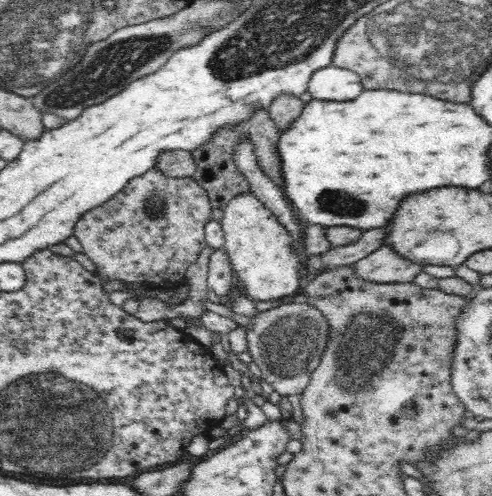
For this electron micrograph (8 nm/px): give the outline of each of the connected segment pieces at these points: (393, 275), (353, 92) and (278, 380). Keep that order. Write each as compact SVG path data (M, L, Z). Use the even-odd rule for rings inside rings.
M386 244L352 265L360 277L380 284L412 283L423 265L406 260Z
M332 64L312 74L308 93L312 95L314 101L344 102L344 100L356 100L364 90L361 78L356 72Z
M287 303L284 305L271 308L269 310L259 312L253 318L254 326L252 330L247 332L248 351L252 355L253 362L255 362L262 371L262 380L272 385L273 390L279 392L281 396L288 396L289 394L298 394L307 387L311 372L315 371L321 357L326 349L326 342L328 342L329 330L328 321L326 317L312 306L310 303Z

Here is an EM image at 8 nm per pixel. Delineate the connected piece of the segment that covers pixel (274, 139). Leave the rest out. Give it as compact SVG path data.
M256 112L250 120L250 138L254 144L256 162L262 169L262 174L270 178L280 191L284 192L284 178L282 178L282 160L278 154L278 128L270 120L268 112Z

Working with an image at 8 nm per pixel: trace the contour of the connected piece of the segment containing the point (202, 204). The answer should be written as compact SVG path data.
M154 168L146 174L130 180L130 182L128 182L118 194L115 194L108 200L104 206L86 212L75 224L73 236L79 240L82 248L84 248L83 253L96 264L98 273L106 278L106 280L116 279L131 284L142 284L143 282L150 282L153 278L161 278L168 282L170 287L176 287L180 284L186 284L187 279L185 273L188 267L196 262L196 259L199 258L199 254L207 247L205 226L212 221L212 211L212 202L208 196L208 191L203 186L200 186L193 177L172 178L166 176L160 169Z

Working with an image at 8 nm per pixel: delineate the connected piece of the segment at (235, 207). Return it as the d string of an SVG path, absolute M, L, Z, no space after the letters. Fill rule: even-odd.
M242 192L234 196L229 204L223 208L224 219L221 222L223 228L225 243L223 248L230 257L237 284L241 287L243 295L253 301L266 302L266 300L278 300L282 296L297 295L302 287L299 256L297 250L293 247L293 236L290 231L278 221L272 211L264 207L264 202L258 200L258 197L252 192Z

